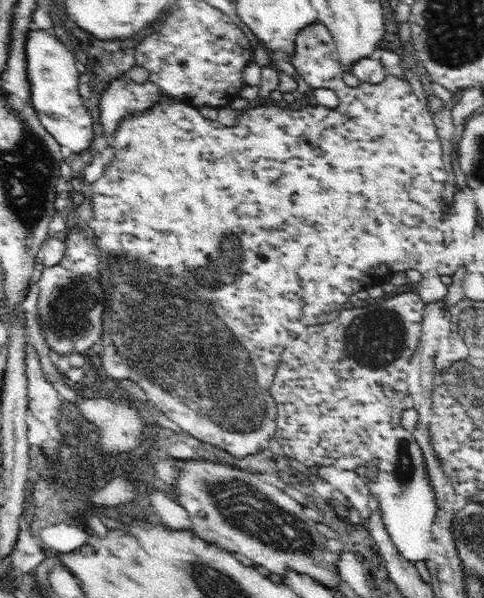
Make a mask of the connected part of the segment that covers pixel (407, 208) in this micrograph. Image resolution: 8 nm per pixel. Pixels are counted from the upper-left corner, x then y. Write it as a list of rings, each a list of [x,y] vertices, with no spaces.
[[[387,75],[386,79],[381,84],[369,84],[361,82],[358,87],[345,88],[343,84],[343,98],[339,102],[339,106],[334,109],[330,109],[319,104],[311,104],[305,106],[299,110],[286,109],[277,107],[275,105],[266,105],[261,107],[254,107],[249,109],[245,114],[238,118],[237,126],[223,126],[218,121],[207,120],[207,118],[201,115],[195,106],[191,104],[178,101],[174,97],[169,97],[159,104],[156,104],[151,111],[144,115],[131,116],[131,118],[125,118],[118,125],[113,134],[113,158],[111,162],[105,166],[103,170],[103,176],[99,180],[95,180],[93,184],[89,184],[91,187],[91,204],[93,204],[93,218],[89,222],[89,228],[93,230],[94,244],[98,246],[98,252],[100,252],[100,261],[96,268],[100,272],[100,282],[102,282],[102,291],[104,294],[104,301],[102,302],[101,313],[101,336],[98,338],[99,342],[95,342],[95,350],[88,358],[88,366],[92,366],[99,374],[103,374],[105,377],[109,377],[109,374],[105,374],[105,368],[101,366],[101,352],[103,352],[103,342],[105,342],[105,334],[111,338],[111,342],[115,344],[117,353],[123,358],[123,362],[127,366],[131,366],[133,370],[137,370],[141,374],[141,378],[147,378],[151,380],[153,384],[161,386],[165,392],[169,392],[171,396],[181,399],[193,412],[205,415],[205,418],[209,418],[211,422],[220,424],[227,427],[229,430],[243,432],[243,430],[250,430],[251,427],[261,425],[263,430],[263,416],[276,416],[276,404],[274,398],[269,393],[269,388],[273,384],[273,378],[275,378],[275,372],[279,368],[279,364],[287,358],[285,356],[285,350],[291,348],[293,340],[298,338],[301,332],[307,328],[307,326],[317,326],[317,324],[327,324],[327,321],[335,320],[336,316],[339,316],[338,312],[343,309],[343,304],[349,301],[349,296],[355,294],[355,292],[374,285],[380,284],[381,281],[387,279],[392,272],[406,271],[411,268],[421,273],[421,281],[415,284],[421,301],[425,304],[434,303],[442,300],[448,292],[448,286],[443,284],[440,276],[437,276],[437,262],[435,252],[431,250],[431,246],[441,246],[443,244],[443,234],[441,232],[435,232],[435,222],[443,222],[443,208],[445,208],[445,202],[443,202],[443,190],[445,190],[445,182],[447,182],[447,172],[443,166],[443,150],[441,149],[441,142],[437,137],[437,131],[433,124],[432,112],[427,110],[423,105],[413,89],[409,85],[409,82],[404,78],[397,78],[396,76]]]

